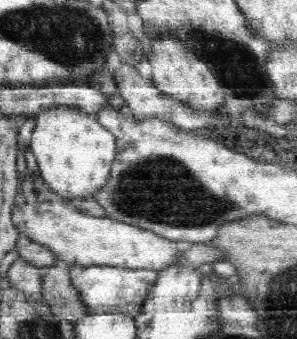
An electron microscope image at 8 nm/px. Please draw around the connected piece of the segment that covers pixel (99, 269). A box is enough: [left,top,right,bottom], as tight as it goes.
[68,265,158,317]

